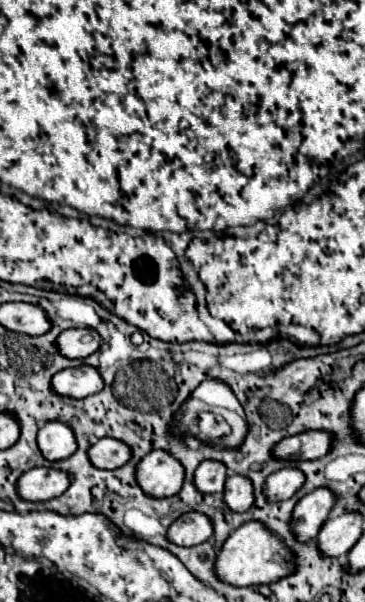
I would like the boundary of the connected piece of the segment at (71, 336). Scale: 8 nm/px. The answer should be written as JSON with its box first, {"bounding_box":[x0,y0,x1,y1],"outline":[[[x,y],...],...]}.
{"bounding_box":[58,328,100,360],"outline":[[[88,328],[82,330],[64,330],[58,336],[58,352],[62,356],[74,360],[74,358],[86,358],[94,354],[100,346],[100,336]]]}

